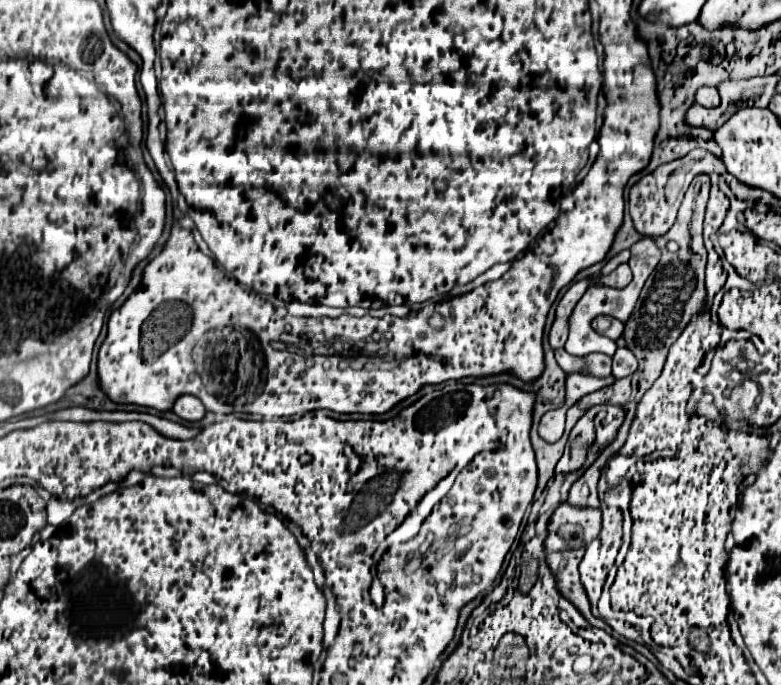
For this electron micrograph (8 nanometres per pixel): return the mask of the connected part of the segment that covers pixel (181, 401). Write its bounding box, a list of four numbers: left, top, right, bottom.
[173,395,205,421]

